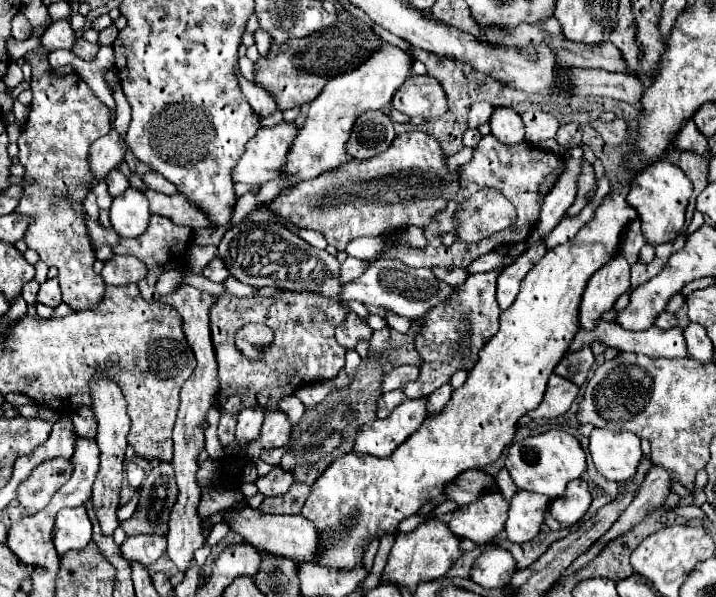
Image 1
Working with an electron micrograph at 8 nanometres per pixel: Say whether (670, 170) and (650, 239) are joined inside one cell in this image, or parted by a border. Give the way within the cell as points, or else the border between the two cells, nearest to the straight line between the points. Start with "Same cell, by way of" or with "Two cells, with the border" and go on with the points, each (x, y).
Same cell, by way of (671, 194), (660, 223)

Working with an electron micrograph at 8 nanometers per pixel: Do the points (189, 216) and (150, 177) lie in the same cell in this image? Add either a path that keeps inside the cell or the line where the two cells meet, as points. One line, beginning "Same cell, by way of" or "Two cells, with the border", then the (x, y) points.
Two cells, with the border (148, 190), (158, 191), (162, 194), (176, 194), (176, 192), (178, 192)

